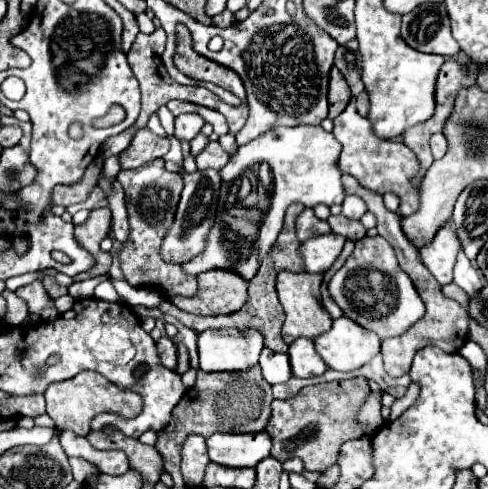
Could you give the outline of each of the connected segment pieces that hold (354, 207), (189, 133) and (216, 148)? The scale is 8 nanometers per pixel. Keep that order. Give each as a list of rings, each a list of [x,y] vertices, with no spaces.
[[[347,196],[341,206],[343,206],[341,214],[345,218],[351,218],[351,220],[359,220],[367,212],[367,206],[365,206],[365,202],[359,196]]]
[[[181,114],[175,118],[175,138],[179,140],[193,140],[199,132],[205,120],[197,114]]]
[[[209,142],[199,154],[197,154],[197,168],[199,170],[207,170],[207,168],[215,168],[221,170],[229,160],[229,154],[221,148],[219,142]]]

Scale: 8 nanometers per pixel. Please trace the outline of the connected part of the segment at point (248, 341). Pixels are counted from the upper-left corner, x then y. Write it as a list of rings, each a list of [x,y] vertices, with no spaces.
[[[219,328],[197,336],[199,368],[203,372],[247,370],[259,362],[263,336],[255,328]]]

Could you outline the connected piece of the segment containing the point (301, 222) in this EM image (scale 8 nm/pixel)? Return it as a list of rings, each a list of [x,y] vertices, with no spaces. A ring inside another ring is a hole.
[[[305,208],[301,212],[301,216],[297,216],[295,220],[295,228],[297,228],[297,238],[303,242],[311,236],[319,236],[319,234],[329,234],[331,228],[325,220],[319,220],[311,208]]]

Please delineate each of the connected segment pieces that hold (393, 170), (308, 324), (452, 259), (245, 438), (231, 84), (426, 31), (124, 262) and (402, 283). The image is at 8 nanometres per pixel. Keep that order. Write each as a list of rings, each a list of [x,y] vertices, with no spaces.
[[[355,98],[349,102],[348,106],[333,120],[333,136],[341,142],[343,152],[339,156],[339,168],[345,174],[355,176],[365,188],[373,192],[395,192],[401,198],[399,214],[409,216],[419,208],[419,190],[411,186],[411,178],[417,174],[419,162],[415,154],[403,144],[395,140],[381,140],[373,134],[371,122],[363,116],[357,116],[355,110]]]
[[[279,272],[277,276],[277,292],[279,292],[279,300],[281,300],[281,306],[287,314],[285,318],[285,324],[283,324],[283,340],[287,344],[291,344],[295,338],[299,336],[305,336],[305,338],[315,338],[323,332],[327,332],[333,324],[329,312],[323,308],[321,304],[321,286],[323,282],[323,274],[307,274],[307,272],[301,272],[301,274],[295,274],[295,272]]]
[[[449,224],[437,232],[429,246],[419,250],[423,264],[429,268],[429,272],[437,278],[441,286],[453,282],[453,264],[457,262],[457,250],[459,242],[451,232]]]
[[[213,434],[207,438],[209,460],[231,468],[251,468],[269,456],[269,434]]]
[[[177,24],[175,28],[177,32],[177,48],[175,48],[175,66],[185,72],[185,76],[193,78],[193,80],[203,80],[203,82],[213,82],[229,92],[233,92],[235,96],[239,96],[245,102],[245,88],[241,78],[229,70],[223,68],[221,64],[213,64],[213,60],[207,60],[205,56],[197,54],[193,50],[193,40],[189,30],[183,24]]]
[[[423,4],[405,14],[401,38],[419,52],[445,58],[451,58],[461,50],[457,40],[451,36],[449,16],[443,4]]]
[[[163,158],[149,162],[137,170],[121,170],[117,180],[125,188],[127,212],[129,212],[129,240],[121,246],[119,262],[125,280],[135,288],[151,288],[161,292],[165,298],[185,296],[191,298],[197,294],[197,276],[181,272],[179,266],[165,264],[161,260],[159,248],[165,232],[169,232],[169,224],[173,224],[173,216],[177,212],[177,200],[181,198],[183,178],[179,174],[167,172]]]
[[[365,236],[355,242],[353,254],[331,276],[329,292],[347,318],[375,332],[381,340],[401,336],[419,318],[425,316],[425,304],[417,294],[411,278],[399,268],[389,242],[381,236]]]

